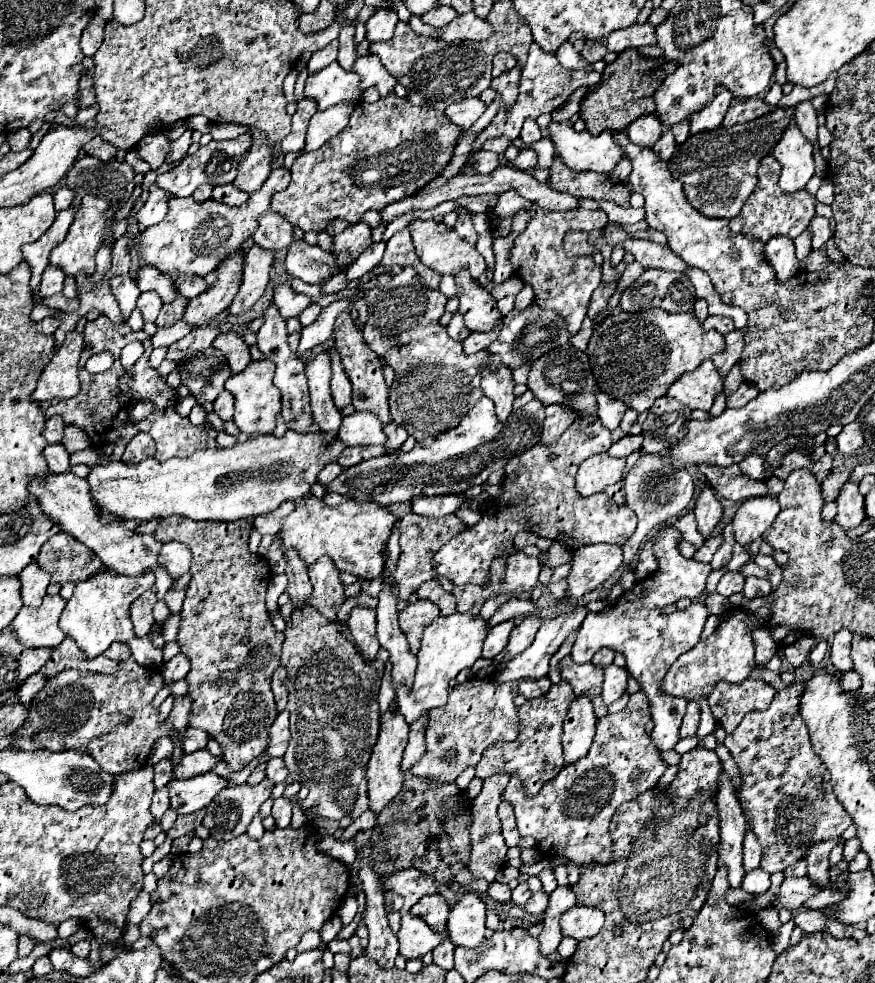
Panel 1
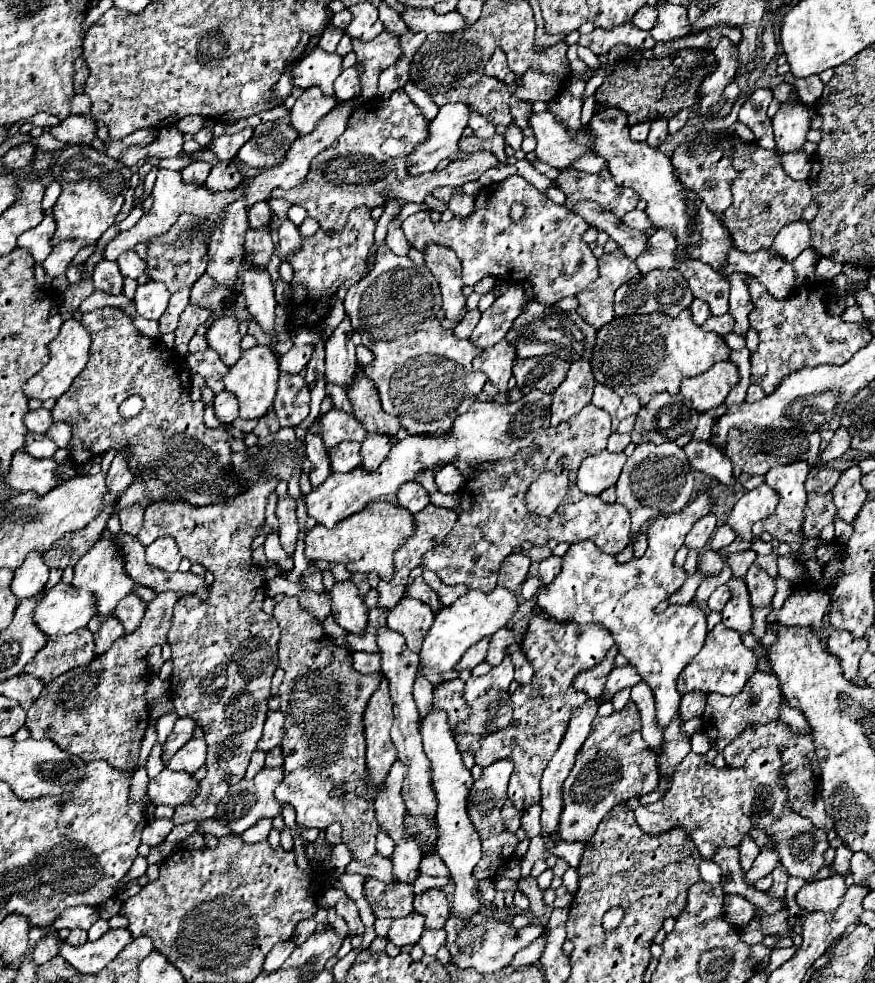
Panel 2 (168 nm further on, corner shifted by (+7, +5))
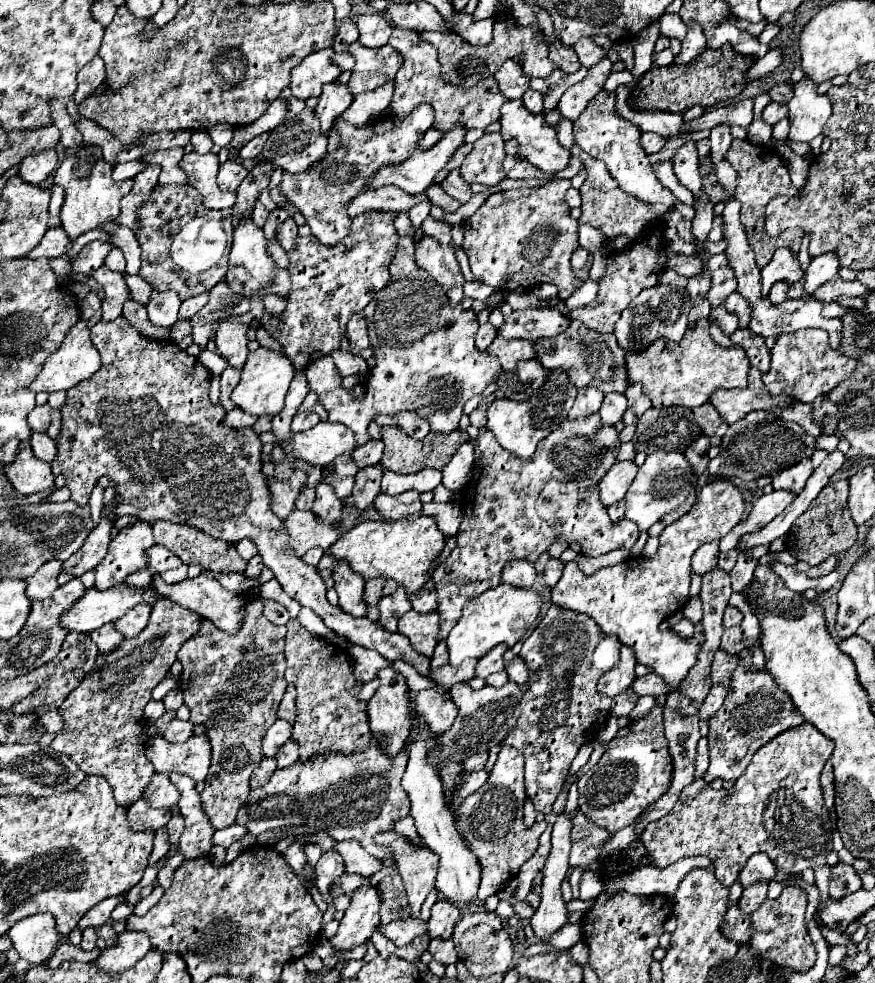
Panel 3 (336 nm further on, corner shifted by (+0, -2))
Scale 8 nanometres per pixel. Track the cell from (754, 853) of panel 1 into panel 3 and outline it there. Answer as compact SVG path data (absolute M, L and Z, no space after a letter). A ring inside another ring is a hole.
M754 854L740 872L742 886L750 886L754 882L770 882L774 878L774 864L766 854Z

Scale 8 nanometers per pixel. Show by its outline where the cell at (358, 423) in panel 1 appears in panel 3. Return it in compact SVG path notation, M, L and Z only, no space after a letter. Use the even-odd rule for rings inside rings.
M318 422L306 432L292 432L290 448L298 460L328 466L328 462L334 462L340 454L352 452L356 448L356 438L344 424Z

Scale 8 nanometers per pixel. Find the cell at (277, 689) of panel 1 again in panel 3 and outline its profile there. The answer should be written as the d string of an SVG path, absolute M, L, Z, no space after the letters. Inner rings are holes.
M288 684L286 692L284 692L284 698L278 706L278 718L282 720L288 720L290 724L294 724L294 716L296 716L296 706L294 706L294 698L296 698L296 690L292 684Z

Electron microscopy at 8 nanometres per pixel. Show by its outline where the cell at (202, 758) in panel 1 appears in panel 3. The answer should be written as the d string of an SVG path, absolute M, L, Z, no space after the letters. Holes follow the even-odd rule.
M154 736L146 744L146 756L157 773L180 772L200 782L208 776L210 742L206 736L194 736L185 743L170 743Z

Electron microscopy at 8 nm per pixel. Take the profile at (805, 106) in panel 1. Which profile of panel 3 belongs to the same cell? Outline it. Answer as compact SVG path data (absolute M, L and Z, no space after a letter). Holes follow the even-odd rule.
M778 84L770 90L770 98L778 104L786 104L792 98L792 86L790 84Z

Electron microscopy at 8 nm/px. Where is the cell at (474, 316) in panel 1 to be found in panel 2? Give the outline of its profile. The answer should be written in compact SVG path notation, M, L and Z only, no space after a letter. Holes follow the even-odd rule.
M441 245L425 247L425 265L437 279L443 297L443 311L447 319L457 319L461 309L465 307L467 297L463 295L463 279L461 279L461 261L455 251Z

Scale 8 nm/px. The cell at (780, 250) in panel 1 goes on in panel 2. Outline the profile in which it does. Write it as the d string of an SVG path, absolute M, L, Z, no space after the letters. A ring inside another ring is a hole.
M733 247L721 273L729 277L733 271L753 275L775 299L785 299L795 291L795 275L791 263L785 263L785 259L769 259L769 251L745 255Z

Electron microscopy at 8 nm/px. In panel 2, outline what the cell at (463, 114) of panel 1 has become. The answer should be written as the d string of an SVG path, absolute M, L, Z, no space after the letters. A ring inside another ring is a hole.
M447 103L439 109L437 117L429 123L429 135L407 157L407 175L423 175L447 159L459 159L457 141L469 121L469 107L465 103Z

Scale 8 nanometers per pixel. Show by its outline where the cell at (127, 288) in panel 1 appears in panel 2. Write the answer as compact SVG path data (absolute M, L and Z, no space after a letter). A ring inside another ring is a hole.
M99 261L93 271L93 285L95 285L95 291L107 293L107 295L121 295L123 293L123 275L121 275L117 263Z

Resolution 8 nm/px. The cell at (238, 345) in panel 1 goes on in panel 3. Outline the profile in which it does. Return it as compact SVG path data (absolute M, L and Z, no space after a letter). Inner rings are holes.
M220 322L216 330L216 350L228 364L242 370L248 356L248 326L240 322Z

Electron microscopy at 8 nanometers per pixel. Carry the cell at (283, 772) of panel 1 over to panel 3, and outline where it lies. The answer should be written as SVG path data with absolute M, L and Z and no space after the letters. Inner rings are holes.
M288 740L288 742L278 750L276 760L278 760L278 768L292 766L292 764L298 760L298 748L296 748L296 742L294 742L294 740Z

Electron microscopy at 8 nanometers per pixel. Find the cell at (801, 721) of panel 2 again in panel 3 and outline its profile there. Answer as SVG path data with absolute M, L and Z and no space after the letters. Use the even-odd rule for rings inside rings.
M804 722L792 730L786 730L772 738L766 746L756 750L744 774L736 780L730 790L712 790L708 782L696 778L688 788L682 790L676 806L660 818L660 822L650 822L640 834L642 844L652 854L652 864L664 868L680 858L688 856L706 856L714 864L716 878L724 886L732 886L744 868L746 860L756 852L766 852L770 860L782 866L786 872L802 874L806 868L816 868L826 864L826 856L832 850L832 822L828 818L828 810L822 800L820 788L820 772L830 758L834 744L822 732L818 732L812 724Z

